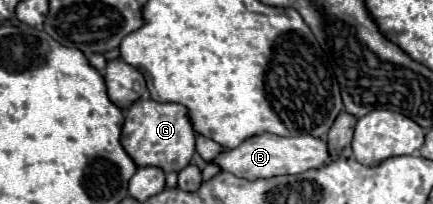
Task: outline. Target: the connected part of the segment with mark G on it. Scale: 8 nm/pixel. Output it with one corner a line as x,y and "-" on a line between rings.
138,100
126,112
122,126
122,146
136,166
156,166
168,172
186,168
194,154
194,128
180,104
160,104
154,100

